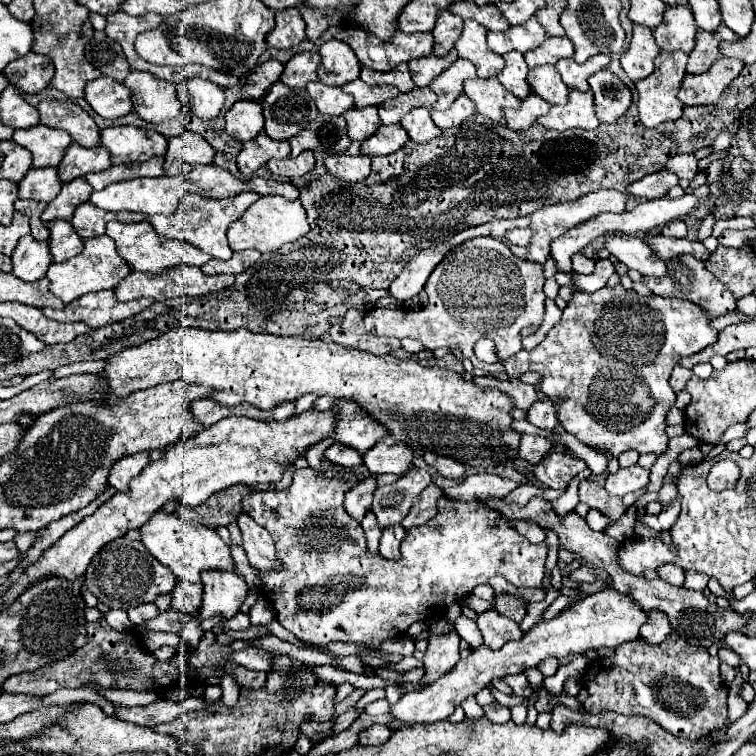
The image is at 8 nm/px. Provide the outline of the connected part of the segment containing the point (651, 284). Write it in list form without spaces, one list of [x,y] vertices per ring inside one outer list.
[[[678,256],[678,260],[668,260],[666,262],[666,276],[662,276],[662,280],[654,280],[654,278],[648,278],[648,276],[642,276],[642,282],[648,286],[648,290],[652,294],[676,296],[676,298],[690,300],[690,302],[698,304],[712,318],[728,314],[728,312],[732,312],[736,308],[734,296],[724,288],[724,284],[718,278],[714,278],[706,270],[704,260],[698,260],[696,256]]]

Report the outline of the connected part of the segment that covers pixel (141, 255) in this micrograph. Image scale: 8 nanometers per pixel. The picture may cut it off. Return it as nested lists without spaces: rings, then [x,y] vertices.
[[[110,222],[106,224],[106,234],[116,242],[118,254],[132,266],[132,270],[142,270],[142,272],[162,272],[170,266],[178,264],[192,264],[192,266],[202,266],[210,260],[210,254],[198,250],[196,246],[188,242],[178,242],[178,240],[160,240],[160,236],[154,232],[150,222],[138,222],[138,224],[122,224],[122,222]]]

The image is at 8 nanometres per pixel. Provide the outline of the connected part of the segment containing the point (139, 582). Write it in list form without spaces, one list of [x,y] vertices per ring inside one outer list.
[[[120,536],[110,544],[104,544],[94,560],[88,564],[84,574],[84,586],[98,598],[98,602],[106,604],[108,608],[128,610],[138,606],[140,602],[154,602],[158,594],[168,594],[176,588],[174,576],[164,564],[158,564],[150,552],[146,552],[140,540],[130,540]]]

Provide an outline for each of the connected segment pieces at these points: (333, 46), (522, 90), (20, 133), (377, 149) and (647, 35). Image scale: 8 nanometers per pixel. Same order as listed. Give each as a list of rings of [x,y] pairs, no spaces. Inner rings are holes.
[[[328,40],[320,48],[322,66],[318,70],[318,78],[330,86],[342,86],[360,76],[360,62],[352,48],[342,40]]]
[[[508,52],[502,56],[506,60],[504,70],[498,74],[498,80],[502,82],[502,86],[506,86],[516,98],[526,98],[530,94],[530,84],[526,82],[528,78],[528,64],[524,62],[524,54],[522,52]]]
[[[36,124],[26,130],[14,130],[14,142],[30,150],[34,168],[42,168],[42,166],[58,166],[72,138],[64,130]]]
[[[382,124],[370,138],[362,142],[360,154],[366,154],[366,156],[394,154],[396,150],[402,148],[406,140],[408,140],[408,132],[400,124],[390,124],[390,126]]]
[[[634,26],[632,40],[628,50],[622,54],[620,64],[630,80],[642,80],[654,72],[654,58],[660,48],[652,36],[652,30],[646,26]]]

